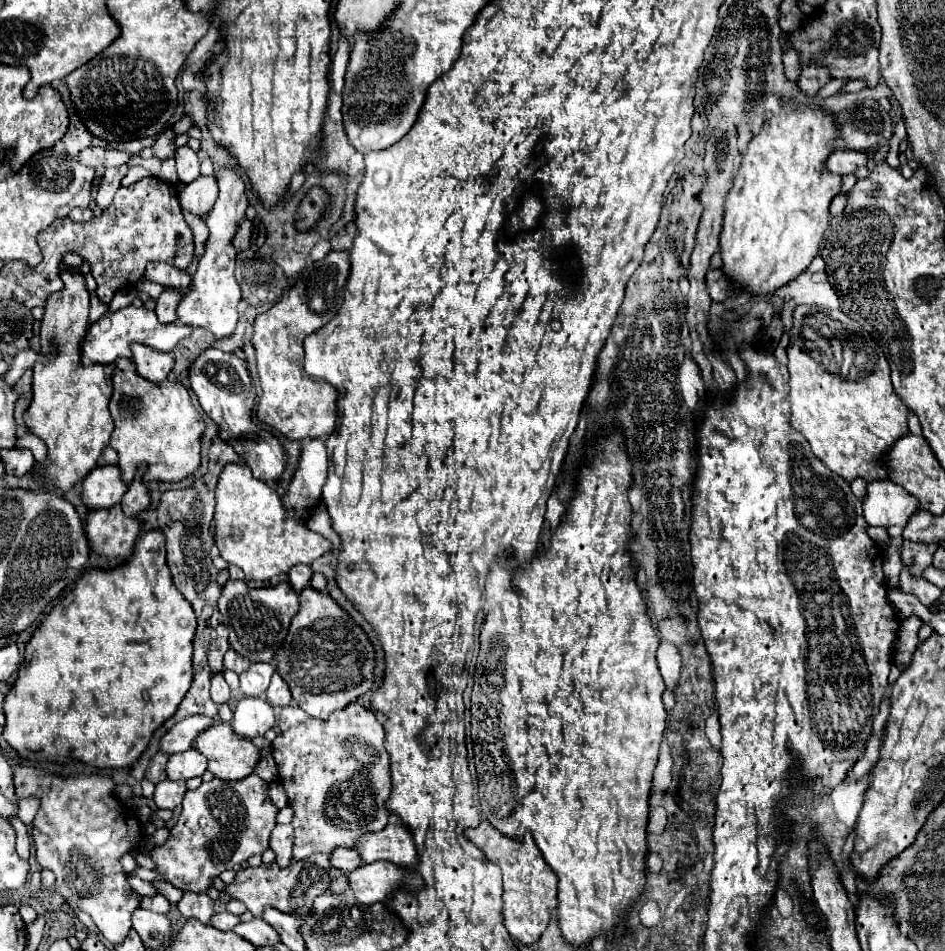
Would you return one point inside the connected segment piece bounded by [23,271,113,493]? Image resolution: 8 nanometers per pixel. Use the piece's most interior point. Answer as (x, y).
(70, 413)

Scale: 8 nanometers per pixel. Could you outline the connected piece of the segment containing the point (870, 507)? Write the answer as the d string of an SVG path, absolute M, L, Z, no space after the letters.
M879 479L867 485L867 495L863 501L863 515L869 525L879 527L905 527L909 517L919 511L919 501L903 487L889 479Z

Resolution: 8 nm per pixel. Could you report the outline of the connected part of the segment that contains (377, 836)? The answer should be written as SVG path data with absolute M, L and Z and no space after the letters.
M387 825L381 831L365 833L355 839L355 849L365 863L377 859L391 861L395 865L413 865L417 863L417 851L405 825Z

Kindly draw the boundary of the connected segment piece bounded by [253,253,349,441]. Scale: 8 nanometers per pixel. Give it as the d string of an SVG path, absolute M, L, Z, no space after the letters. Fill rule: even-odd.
M329 253L325 259L313 263L311 271L289 289L279 303L267 313L257 315L253 347L257 357L257 373L263 395L257 405L257 419L281 431L287 439L321 439L325 441L335 429L337 391L325 383L309 377L303 369L303 339L313 329L329 323L341 307L341 293L349 275L347 253Z

